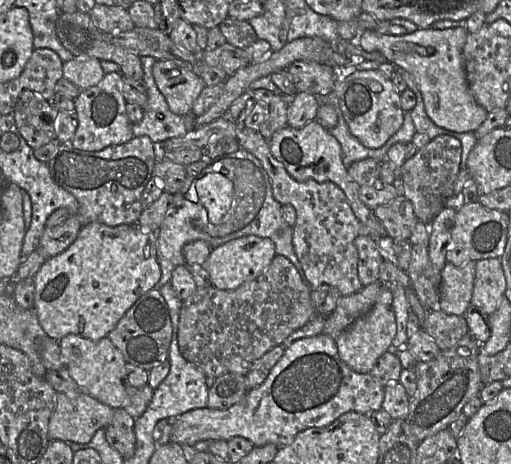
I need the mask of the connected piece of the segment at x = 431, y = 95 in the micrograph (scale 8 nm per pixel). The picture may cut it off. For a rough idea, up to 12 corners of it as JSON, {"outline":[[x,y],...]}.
{"outline":[[365,30],[356,41],[411,74],[432,122],[475,132],[467,30]]}

